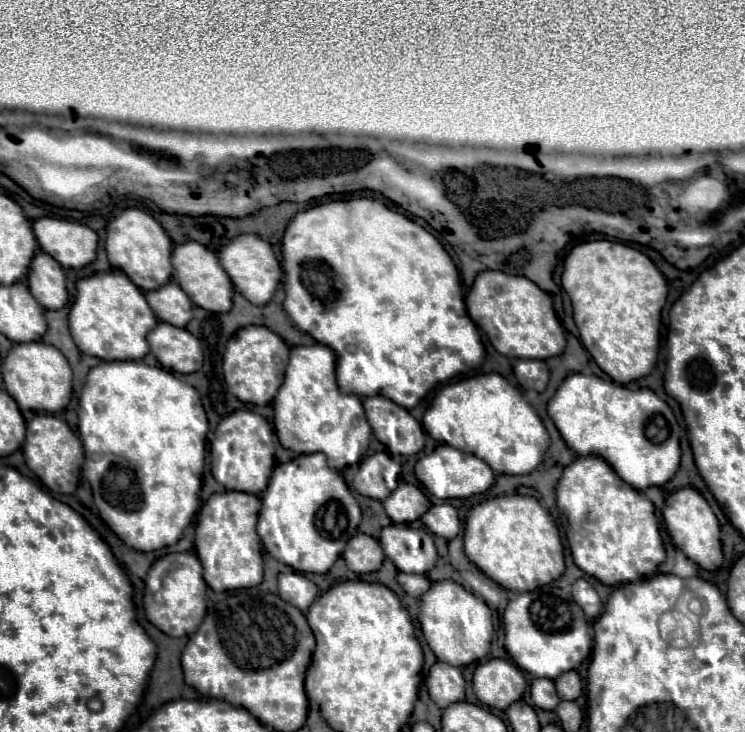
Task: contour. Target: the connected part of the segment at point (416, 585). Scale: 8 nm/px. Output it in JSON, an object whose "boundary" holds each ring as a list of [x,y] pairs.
{"boundary":[[[398,572],[396,580],[406,590],[406,594],[410,594],[414,598],[420,598],[422,590],[428,590],[430,588],[430,580],[426,578],[426,574],[406,574],[406,572]]]}

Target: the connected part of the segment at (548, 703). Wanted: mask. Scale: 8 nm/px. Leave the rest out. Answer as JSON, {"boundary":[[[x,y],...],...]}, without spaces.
{"boundary":[[[534,678],[530,684],[530,692],[532,692],[532,702],[542,710],[554,710],[554,706],[558,706],[560,702],[556,686],[550,678]]]}

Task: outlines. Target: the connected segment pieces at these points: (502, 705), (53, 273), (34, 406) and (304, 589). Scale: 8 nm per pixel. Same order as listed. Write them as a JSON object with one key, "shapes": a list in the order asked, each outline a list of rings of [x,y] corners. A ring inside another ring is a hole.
{"shapes":[[[[492,658],[474,670],[472,688],[482,704],[506,710],[510,702],[522,698],[526,680],[514,662],[510,664],[508,660]]],[[[38,252],[32,258],[28,286],[34,298],[38,298],[38,302],[48,310],[58,310],[68,302],[64,268],[46,252]]],[[[46,342],[14,344],[2,362],[2,378],[6,392],[18,402],[20,410],[60,412],[72,396],[72,368],[60,350]]],[[[284,572],[278,576],[278,596],[302,612],[308,610],[308,606],[316,598],[316,594],[318,594],[316,584],[310,582],[304,574]]]]}

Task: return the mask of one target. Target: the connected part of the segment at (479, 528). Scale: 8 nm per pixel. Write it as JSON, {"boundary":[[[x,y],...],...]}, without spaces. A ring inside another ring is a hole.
{"boundary":[[[494,496],[476,504],[464,528],[466,556],[502,588],[526,592],[544,586],[564,572],[564,548],[550,512],[530,496]]]}

